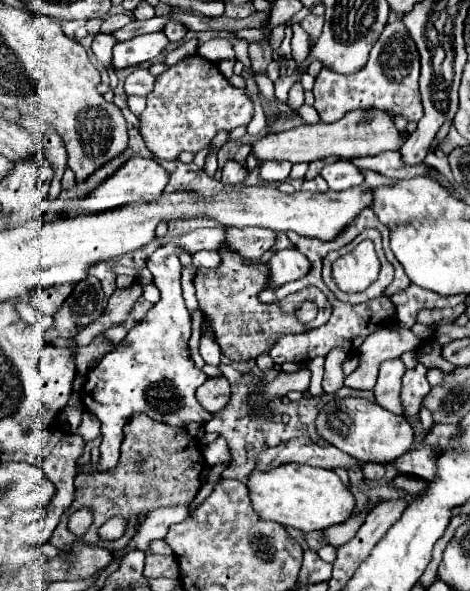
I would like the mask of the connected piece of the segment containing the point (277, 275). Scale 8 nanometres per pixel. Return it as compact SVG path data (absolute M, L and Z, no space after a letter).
M297 248L277 251L269 261L271 281L269 287L281 287L289 281L297 281L311 271L311 261Z

